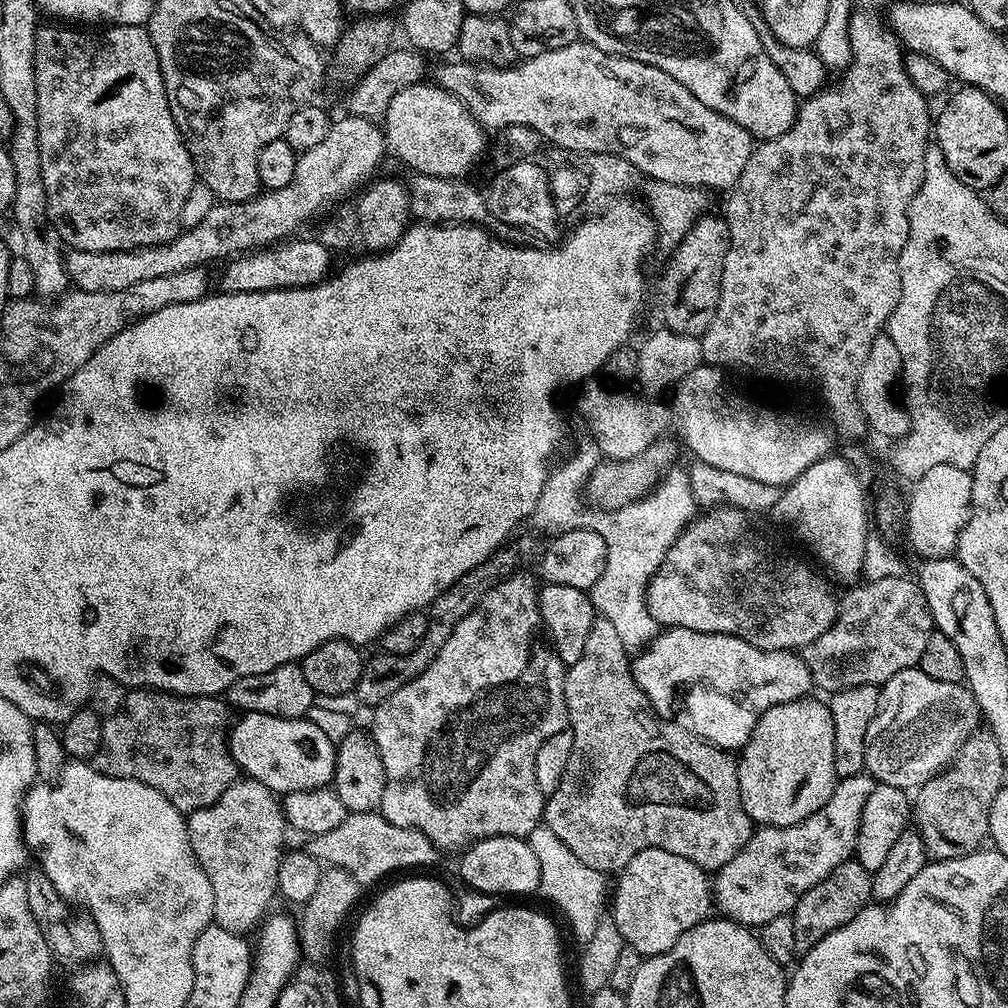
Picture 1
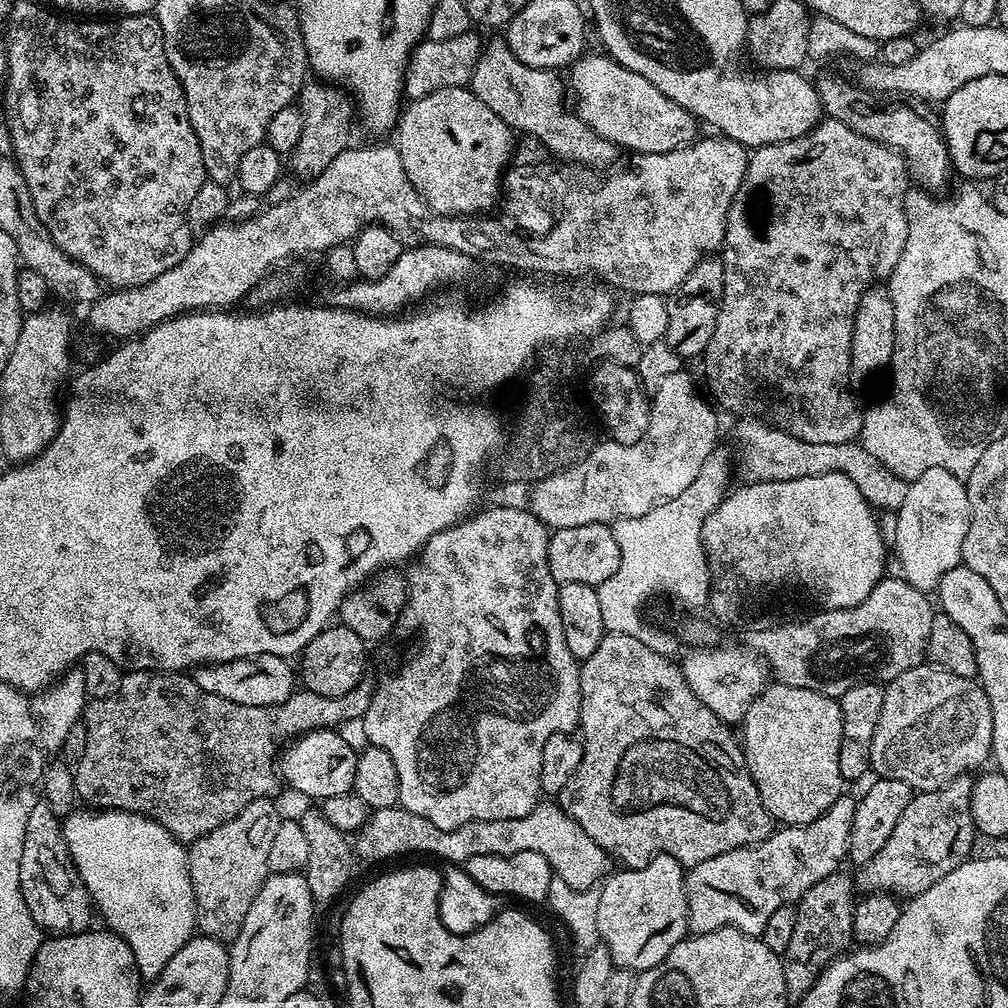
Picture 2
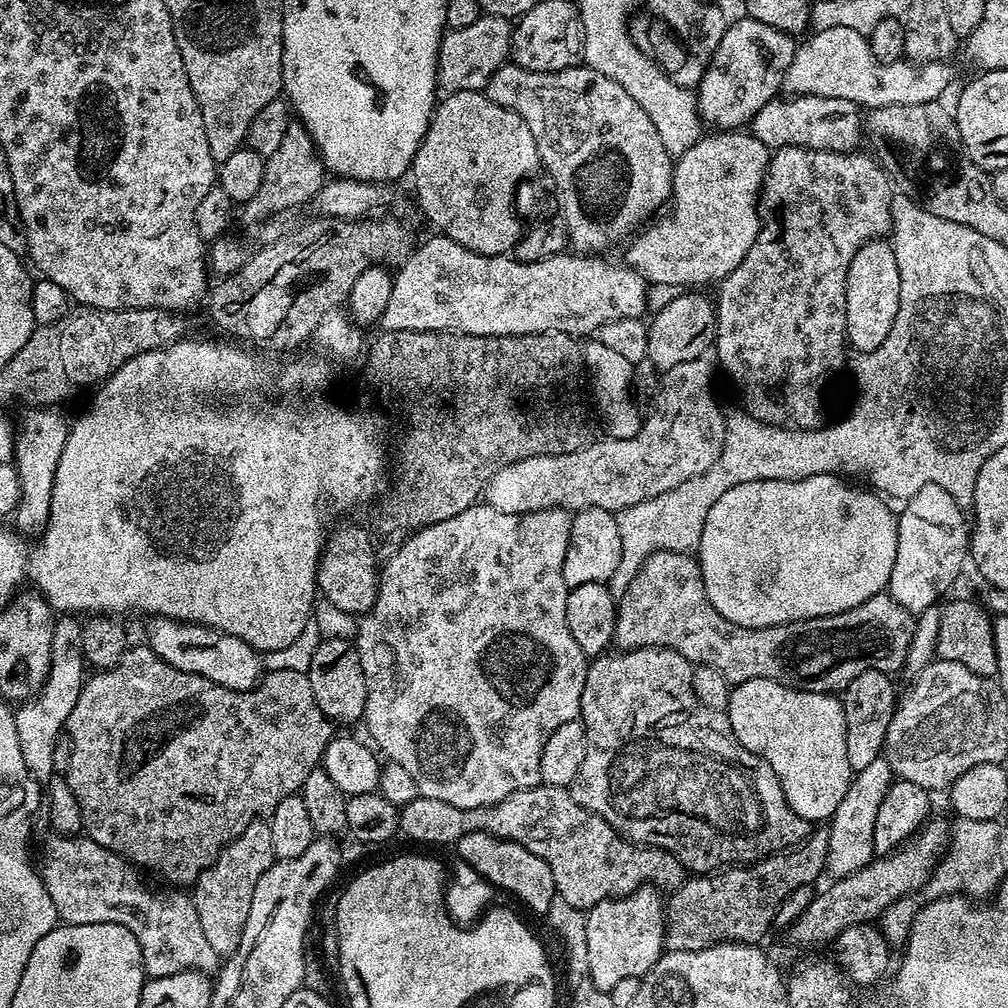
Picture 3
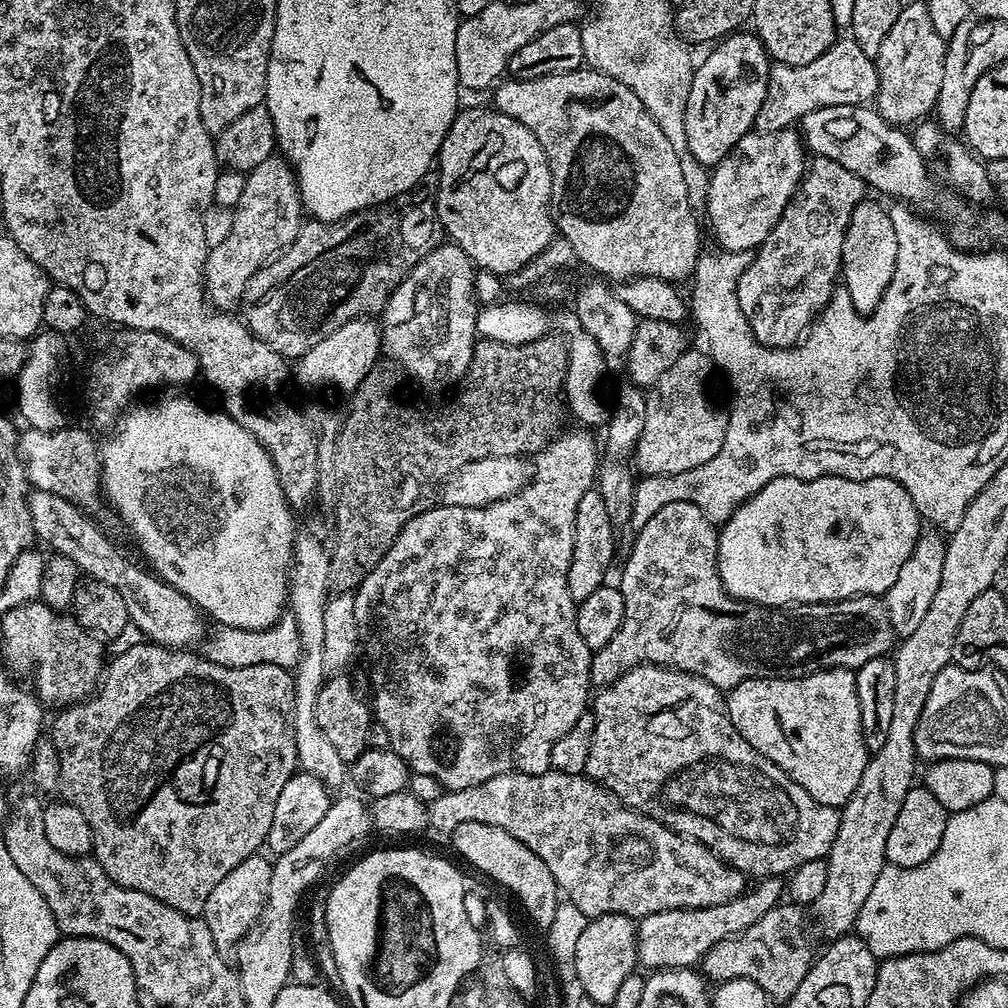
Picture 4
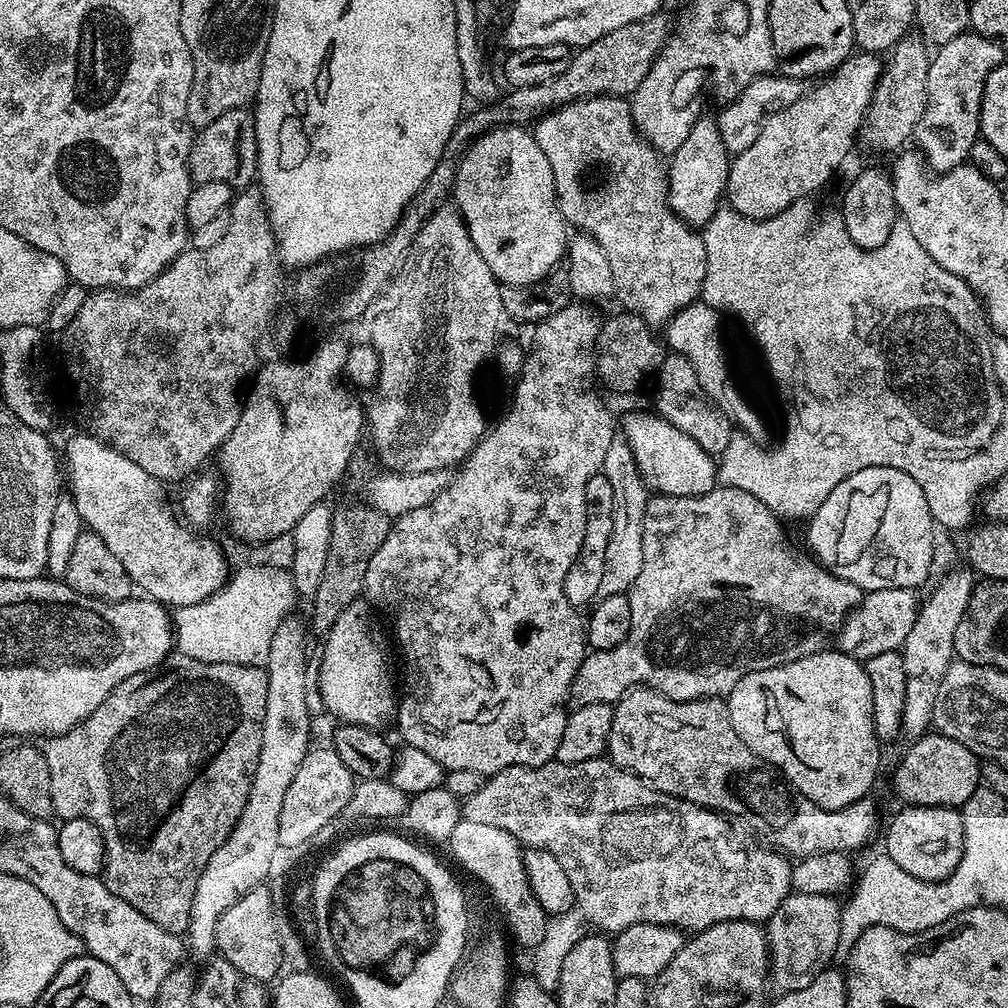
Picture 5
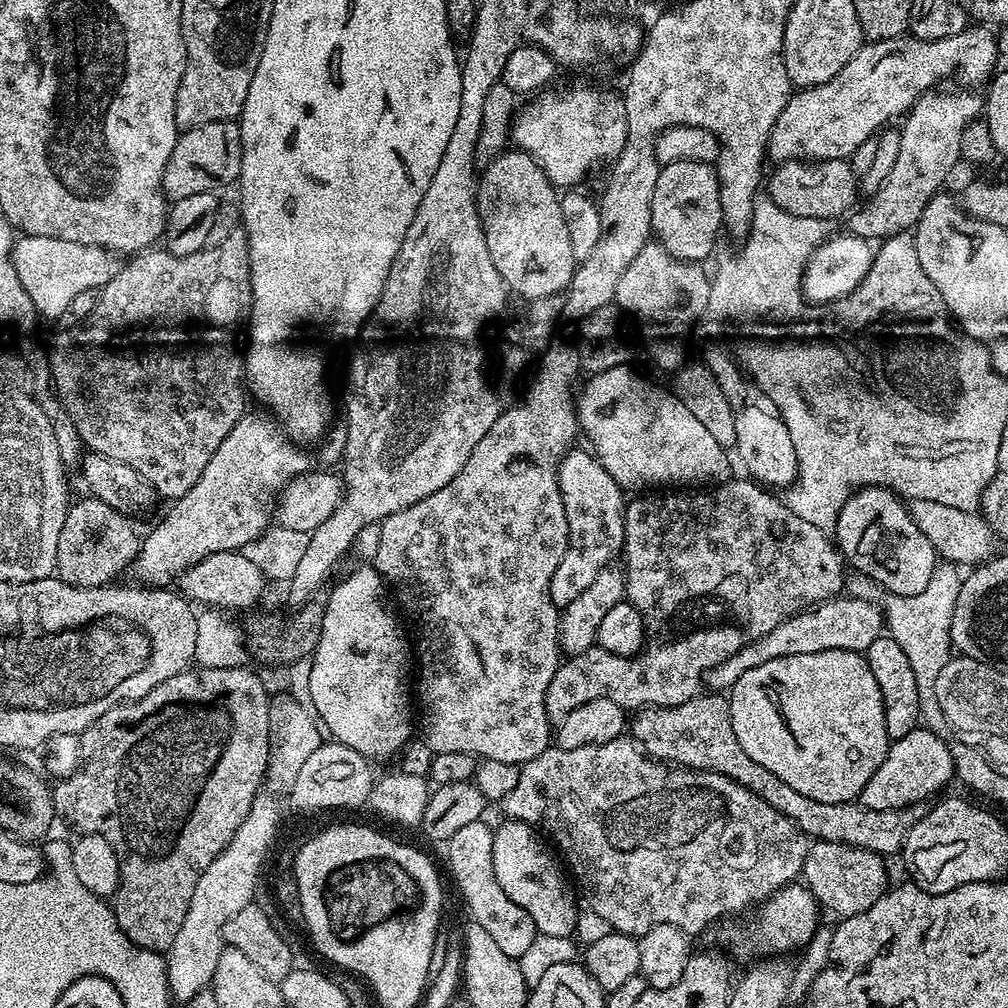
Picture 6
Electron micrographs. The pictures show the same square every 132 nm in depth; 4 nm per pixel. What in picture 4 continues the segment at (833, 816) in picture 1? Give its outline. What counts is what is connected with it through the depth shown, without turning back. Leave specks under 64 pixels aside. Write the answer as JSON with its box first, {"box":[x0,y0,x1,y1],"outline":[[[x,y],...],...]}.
{"box":[636,878,786,970],"outline":[[[760,878],[740,896],[730,902],[722,902],[718,906],[705,908],[679,908],[678,910],[662,910],[658,914],[639,917],[636,925],[636,958],[648,970],[661,968],[692,968],[703,961],[711,948],[718,942],[729,940],[742,930],[754,926],[762,914],[781,903],[786,892],[786,884],[780,878]]]}

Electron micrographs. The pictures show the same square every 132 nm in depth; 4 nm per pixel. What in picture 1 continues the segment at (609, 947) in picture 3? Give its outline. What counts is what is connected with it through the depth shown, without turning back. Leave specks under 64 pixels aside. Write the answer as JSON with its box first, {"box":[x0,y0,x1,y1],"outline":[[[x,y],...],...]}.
{"box":[610,848,714,958],"outline":[[[647,848],[634,854],[634,858],[626,862],[615,880],[616,893],[613,896],[611,893],[610,896],[610,918],[618,926],[618,934],[622,934],[625,945],[638,950],[642,958],[670,950],[670,946],[674,946],[674,942],[678,942],[678,938],[682,938],[686,930],[709,919],[711,912],[708,911],[713,911],[714,908],[709,873],[690,862],[690,858],[678,858],[678,854],[670,854],[670,850],[665,848]]]}

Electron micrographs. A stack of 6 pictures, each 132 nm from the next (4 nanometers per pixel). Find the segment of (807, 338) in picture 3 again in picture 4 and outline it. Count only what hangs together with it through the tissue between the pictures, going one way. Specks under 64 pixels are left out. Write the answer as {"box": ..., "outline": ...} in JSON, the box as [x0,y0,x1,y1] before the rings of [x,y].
{"box":[736,158,866,348],"outline":[[[816,158],[807,165],[803,180],[796,187],[792,200],[786,206],[782,218],[770,230],[770,234],[748,261],[748,268],[736,283],[738,306],[759,344],[768,348],[791,348],[800,343],[803,335],[833,299],[832,287],[837,287],[840,276],[840,259],[842,258],[842,242],[846,234],[846,226],[850,222],[850,214],[854,214],[854,206],[865,199],[866,185],[858,174],[850,174],[846,166],[838,166],[838,162],[830,162]]]}

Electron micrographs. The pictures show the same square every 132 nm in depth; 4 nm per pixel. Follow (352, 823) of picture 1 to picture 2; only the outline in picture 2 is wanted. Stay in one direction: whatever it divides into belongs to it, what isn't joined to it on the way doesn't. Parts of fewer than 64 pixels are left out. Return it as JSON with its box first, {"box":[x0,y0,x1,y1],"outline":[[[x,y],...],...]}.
{"box":[354,802,614,892],"outline":[[[556,802],[537,804],[526,818],[475,820],[454,830],[438,830],[434,822],[418,818],[418,814],[410,814],[410,810],[399,806],[377,808],[369,815],[368,823],[355,833],[354,848],[368,860],[388,860],[391,856],[404,856],[407,852],[425,852],[453,865],[463,865],[478,854],[513,856],[519,852],[537,852],[550,862],[553,873],[560,880],[583,892],[595,889],[614,868],[613,857],[608,855],[608,851],[598,846],[594,838],[590,838],[590,834],[586,834],[586,830],[582,830],[582,826],[578,826],[578,822],[564,813]]]}

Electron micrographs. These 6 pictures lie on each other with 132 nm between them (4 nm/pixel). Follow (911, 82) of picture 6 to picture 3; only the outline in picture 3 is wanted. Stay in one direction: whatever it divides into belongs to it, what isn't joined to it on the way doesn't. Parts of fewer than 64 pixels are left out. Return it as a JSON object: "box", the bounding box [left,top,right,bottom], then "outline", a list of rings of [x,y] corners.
{"box":[622,130,770,290],"outline":[[[716,130],[711,134],[713,136],[701,135],[700,140],[694,142],[690,150],[686,150],[686,154],[675,157],[670,201],[672,216],[661,215],[653,228],[645,227],[637,231],[622,256],[623,263],[642,274],[649,285],[669,284],[676,288],[672,290],[704,286],[700,284],[715,285],[725,280],[739,266],[742,258],[746,258],[750,246],[754,244],[754,238],[758,236],[762,223],[762,216],[758,211],[760,189],[764,186],[764,175],[768,173],[770,149],[758,142],[756,136],[744,130]]]}

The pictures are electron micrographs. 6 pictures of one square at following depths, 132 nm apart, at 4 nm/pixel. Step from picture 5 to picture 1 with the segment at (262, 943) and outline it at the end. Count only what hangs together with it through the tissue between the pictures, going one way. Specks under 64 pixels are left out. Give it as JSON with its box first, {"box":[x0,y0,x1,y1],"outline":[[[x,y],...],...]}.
{"box":[187,778,286,934],"outline":[[[237,778],[227,790],[210,806],[191,813],[187,817],[188,837],[194,850],[194,858],[202,866],[206,878],[210,878],[210,886],[214,890],[213,921],[222,930],[248,934],[265,919],[272,898],[277,897],[278,866],[285,851],[284,832],[286,821],[284,809],[277,793],[271,792],[262,782],[247,778]]]}

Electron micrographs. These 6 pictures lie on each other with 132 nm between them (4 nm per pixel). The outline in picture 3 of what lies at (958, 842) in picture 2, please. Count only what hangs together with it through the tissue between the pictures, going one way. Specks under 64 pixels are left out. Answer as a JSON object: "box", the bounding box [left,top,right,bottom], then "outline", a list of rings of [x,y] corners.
{"box":[787,818,950,950],"outline":[[[929,818],[924,821],[924,826],[917,830],[905,844],[900,845],[895,852],[877,855],[862,870],[849,876],[842,876],[831,881],[825,892],[817,891],[813,895],[810,906],[806,906],[804,913],[787,929],[789,936],[800,950],[820,950],[823,944],[831,945],[846,930],[855,924],[871,924],[877,921],[896,900],[911,897],[920,888],[923,889],[929,877],[936,871],[937,861],[944,855],[949,847],[950,824],[944,820]]]}

